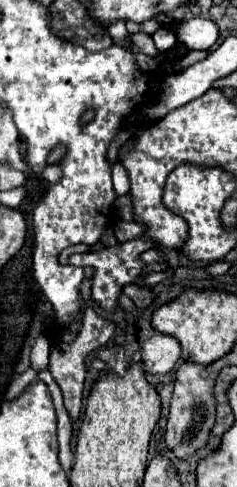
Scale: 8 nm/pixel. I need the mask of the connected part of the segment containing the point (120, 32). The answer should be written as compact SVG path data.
M122 20L112 22L112 24L108 26L108 32L110 32L110 36L114 38L114 42L116 42L116 44L126 46L126 48L132 44L132 42L130 42L130 38L128 38L128 30L126 30L126 26L124 26L124 22L122 22Z

